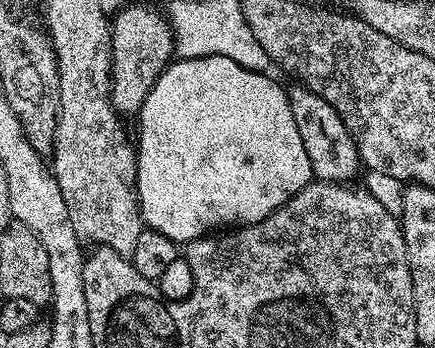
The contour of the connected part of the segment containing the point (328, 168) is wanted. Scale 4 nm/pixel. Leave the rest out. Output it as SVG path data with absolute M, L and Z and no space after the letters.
M301 83L291 86L288 92L292 115L296 119L300 139L304 139L304 151L308 151L308 163L312 163L314 177L319 181L353 182L353 177L357 175L358 169L360 170L360 162L358 145L348 127L340 119L338 112L327 101L320 99L320 95L316 95Z

